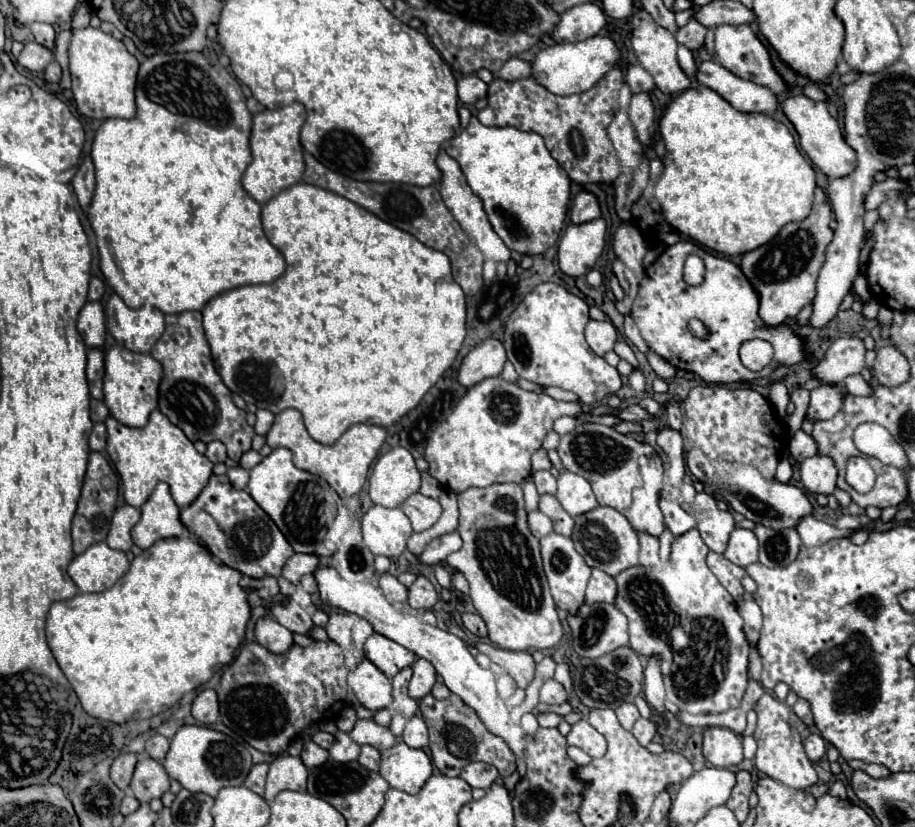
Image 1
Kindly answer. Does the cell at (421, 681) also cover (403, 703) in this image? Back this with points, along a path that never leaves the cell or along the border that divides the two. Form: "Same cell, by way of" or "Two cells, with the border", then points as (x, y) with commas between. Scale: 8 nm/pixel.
Two cells, with the border (411, 667), (413, 675), (409, 682), (408, 693), (410, 694), (410, 697), (419, 700)

